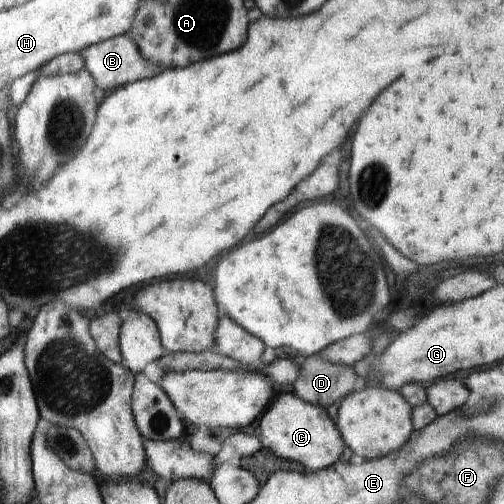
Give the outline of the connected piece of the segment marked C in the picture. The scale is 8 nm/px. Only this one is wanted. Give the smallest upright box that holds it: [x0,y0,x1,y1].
[259,390,345,472]

